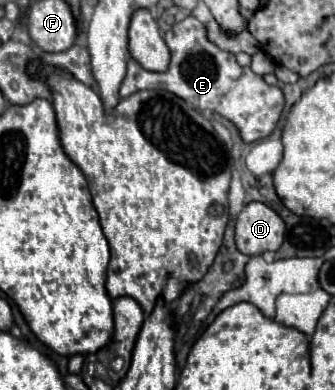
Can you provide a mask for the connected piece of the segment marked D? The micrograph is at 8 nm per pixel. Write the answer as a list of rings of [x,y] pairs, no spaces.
[[[249,202],[235,224],[235,244],[247,256],[277,250],[283,244],[285,222],[263,202]]]

